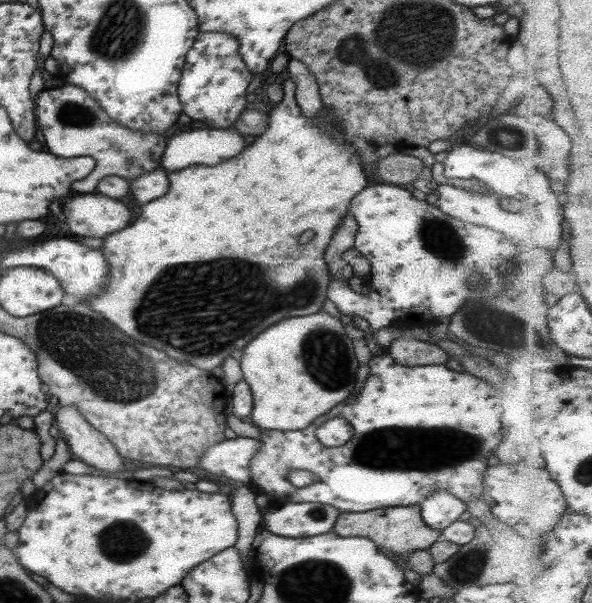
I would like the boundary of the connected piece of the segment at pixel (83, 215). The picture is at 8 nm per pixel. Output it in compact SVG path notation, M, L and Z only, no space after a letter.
M102 194L77 196L65 206L69 228L87 238L101 238L127 228L131 224L131 210L119 201Z

